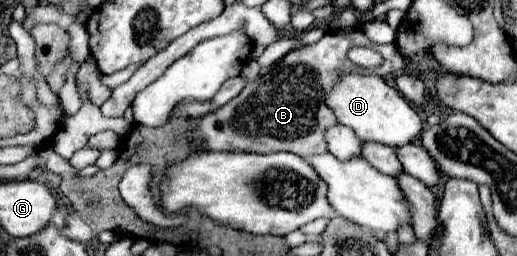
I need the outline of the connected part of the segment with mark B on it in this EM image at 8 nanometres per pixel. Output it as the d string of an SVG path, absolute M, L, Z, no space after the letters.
M360 28L350 32L326 32L316 44L302 46L286 54L280 62L276 62L268 74L258 76L254 82L246 84L246 88L222 108L198 118L196 122L196 142L198 146L208 146L218 152L294 152L302 158L310 158L314 154L326 154L324 132L330 126L336 126L338 120L334 112L326 106L326 94L334 88L334 82L342 74L362 74L358 66L354 66L346 54L354 46L368 46L378 50L384 56L384 64L378 70L372 70L378 76L388 76L398 66L404 64L396 44L374 44L366 38Z

